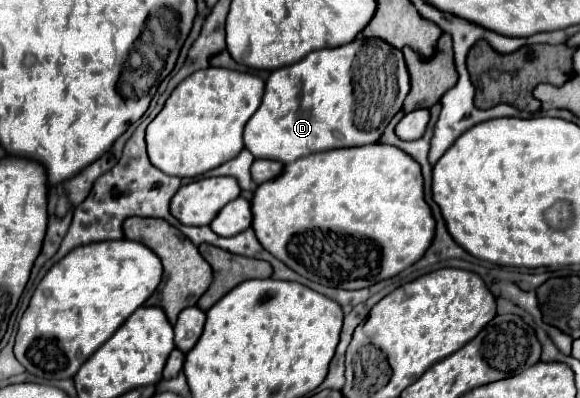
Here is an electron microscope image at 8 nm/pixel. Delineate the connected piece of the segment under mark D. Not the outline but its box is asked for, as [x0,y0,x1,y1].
[245,39,409,165]

